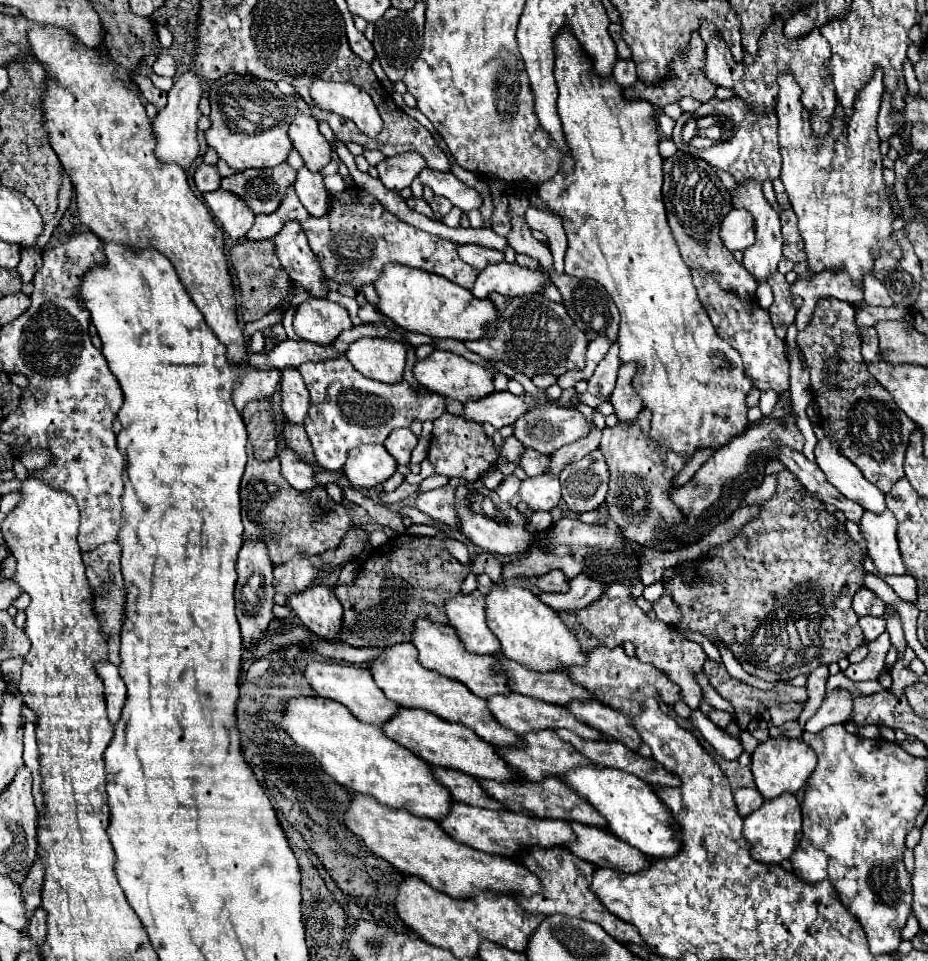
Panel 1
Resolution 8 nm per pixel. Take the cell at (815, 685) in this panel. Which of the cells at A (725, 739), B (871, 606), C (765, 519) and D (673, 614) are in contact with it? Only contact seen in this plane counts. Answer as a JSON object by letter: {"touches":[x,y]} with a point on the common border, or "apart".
{"A":"apart","B":"apart","C":{"touches":[816,667]},"D":"apart"}

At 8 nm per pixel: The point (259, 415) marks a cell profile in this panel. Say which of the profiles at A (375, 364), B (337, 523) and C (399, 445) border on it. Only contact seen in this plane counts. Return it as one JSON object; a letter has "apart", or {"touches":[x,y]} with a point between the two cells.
{"A":"apart","B":{"touches":[255,456]},"C":"apart"}

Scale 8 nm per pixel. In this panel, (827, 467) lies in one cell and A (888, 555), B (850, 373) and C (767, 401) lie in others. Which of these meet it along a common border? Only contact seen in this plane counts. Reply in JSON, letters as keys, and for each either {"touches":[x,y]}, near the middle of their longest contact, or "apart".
{"A":{"touches":[874,511]},"B":{"touches":[855,465]},"C":"apart"}

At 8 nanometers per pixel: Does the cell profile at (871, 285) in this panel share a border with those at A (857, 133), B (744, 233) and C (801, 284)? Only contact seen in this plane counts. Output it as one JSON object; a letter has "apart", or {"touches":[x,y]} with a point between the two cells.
{"A":{"touches":[865,274]},"B":"apart","C":{"touches":[863,290]}}

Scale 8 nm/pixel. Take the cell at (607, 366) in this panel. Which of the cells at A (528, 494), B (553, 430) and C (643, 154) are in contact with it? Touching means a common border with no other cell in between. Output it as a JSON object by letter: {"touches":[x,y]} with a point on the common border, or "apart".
{"A":"apart","B":"apart","C":{"touches":[618,351]}}

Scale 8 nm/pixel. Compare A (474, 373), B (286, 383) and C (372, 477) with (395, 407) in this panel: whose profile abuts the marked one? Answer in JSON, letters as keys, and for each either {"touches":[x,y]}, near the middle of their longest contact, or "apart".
{"A":{"touches":[436,392]},"B":{"touches":[307,391]},"C":{"touches":[359,446]}}

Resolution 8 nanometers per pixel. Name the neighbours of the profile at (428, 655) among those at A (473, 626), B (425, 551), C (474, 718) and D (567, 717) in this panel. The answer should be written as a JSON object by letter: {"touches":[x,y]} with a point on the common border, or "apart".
{"A":{"touches":[465,646]},"B":{"touches":[425,620]},"C":{"touches":[443,674]},"D":{"touches":[499,694]}}

